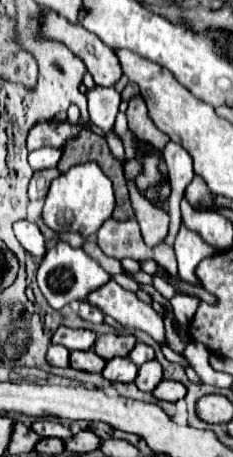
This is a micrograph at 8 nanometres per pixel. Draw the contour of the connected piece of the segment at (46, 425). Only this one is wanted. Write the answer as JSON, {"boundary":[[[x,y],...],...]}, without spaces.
{"boundary":[[[41,419],[41,421],[35,421],[33,423],[33,431],[39,435],[39,437],[57,437],[61,441],[67,441],[71,437],[71,431],[61,425],[59,421],[53,421],[53,419]]]}

